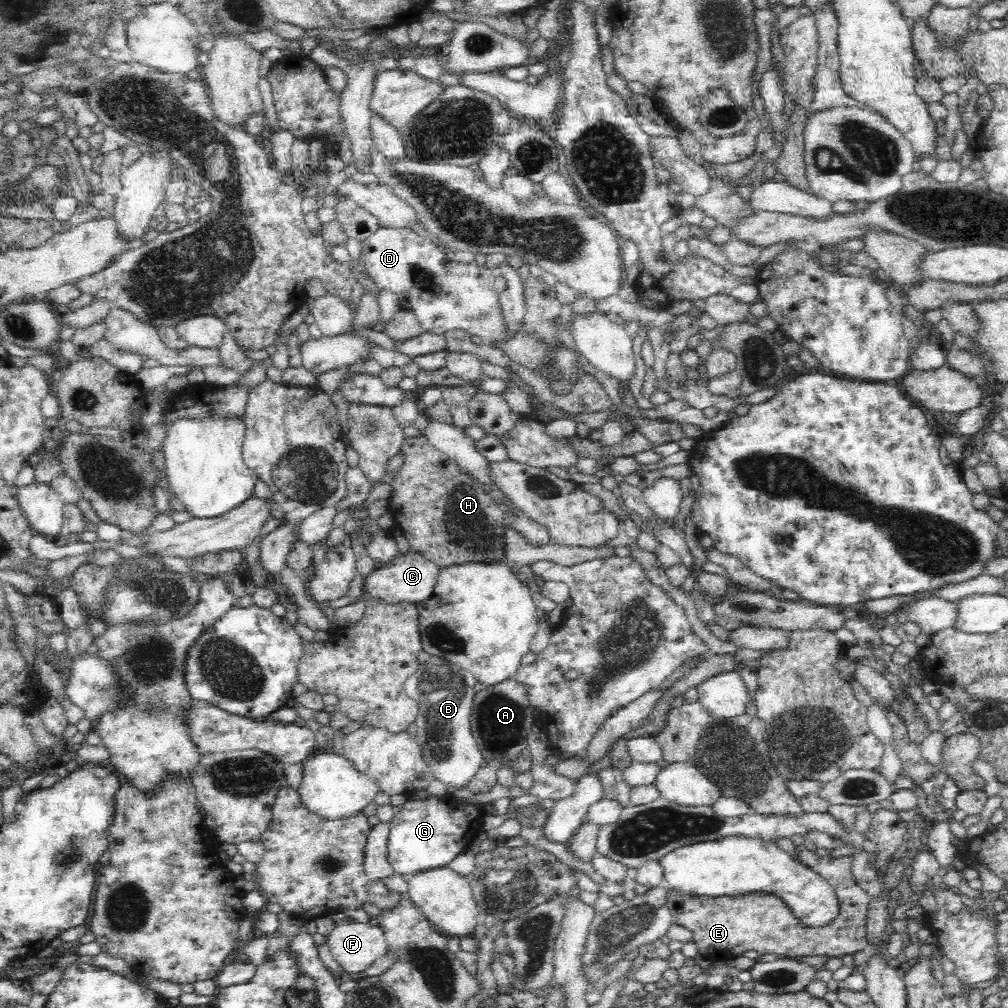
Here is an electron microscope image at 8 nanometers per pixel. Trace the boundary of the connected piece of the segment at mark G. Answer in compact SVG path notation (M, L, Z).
M447 794L429 796L425 800L408 797L404 804L393 808L394 818L389 822L391 832L387 860L394 874L400 874L407 881L427 871L447 868L460 854L471 851L486 816L482 805Z

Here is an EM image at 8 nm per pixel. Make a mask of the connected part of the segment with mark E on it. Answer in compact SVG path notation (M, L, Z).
M804 845L798 846L795 848L795 852L797 854L797 860L804 864L806 867L810 868L813 872L816 872L820 877L824 878L833 888L838 897L840 903L840 914L836 916L835 920L832 920L832 924L826 928L816 928L810 929L805 927L797 918L794 918L794 915L789 911L788 906L784 904L779 898L776 898L772 895L765 895L761 892L754 893L750 892L750 894L744 894L744 896L721 896L721 897L704 897L704 896L691 896L684 894L683 892L677 890L669 890L668 892L668 907L670 907L670 912L672 913L672 923L688 928L693 933L693 942L697 945L698 951L700 955L707 956L711 961L726 961L731 958L735 958L737 956L742 955L744 952L749 950L756 950L759 955L762 954L776 954L780 955L783 958L790 958L794 960L794 958L800 958L801 956L828 956L830 958L843 959L844 956L855 956L857 953L868 950L869 945L869 931L866 928L867 920L868 920L868 910L870 910L870 900L871 896L868 895L860 886L858 886L855 877L852 874L852 862L853 856L842 856L838 858L834 858L831 856L824 856L823 858L818 855L816 852L810 852L807 850Z

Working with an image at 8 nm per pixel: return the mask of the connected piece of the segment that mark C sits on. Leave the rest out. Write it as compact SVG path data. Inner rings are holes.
M414 551L400 553L390 564L380 566L365 577L362 586L363 596L372 595L391 604L424 603L425 600L430 600L434 594L440 570L441 567L432 562L424 553Z

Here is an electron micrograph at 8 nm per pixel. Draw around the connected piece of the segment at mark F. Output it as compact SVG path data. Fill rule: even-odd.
M344 919L338 922L336 928L327 937L327 943L333 959L343 968L346 976L368 970L376 959L389 952L387 937L379 925L360 923L355 920L352 922Z

